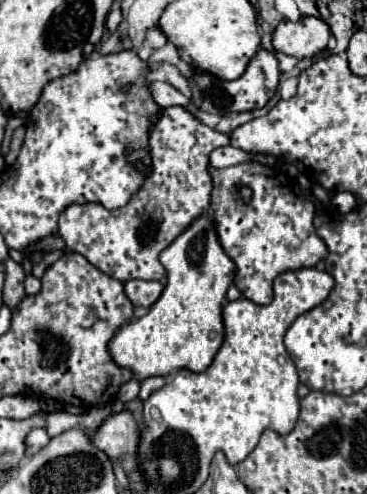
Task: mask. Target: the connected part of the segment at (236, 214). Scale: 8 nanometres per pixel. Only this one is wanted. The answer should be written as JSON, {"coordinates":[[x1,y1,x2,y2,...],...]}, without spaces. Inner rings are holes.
{"coordinates":[[259,162,237,164,229,168,211,168,213,192,211,206,215,210,217,234,227,256,237,264,235,286,255,304,267,304,273,298,273,280,277,274,315,266,327,258,327,246,315,234,313,216,315,204,307,200,295,178,289,178,279,168,269,168],[237,184,247,184,253,190,251,202,245,206,237,198]]}

